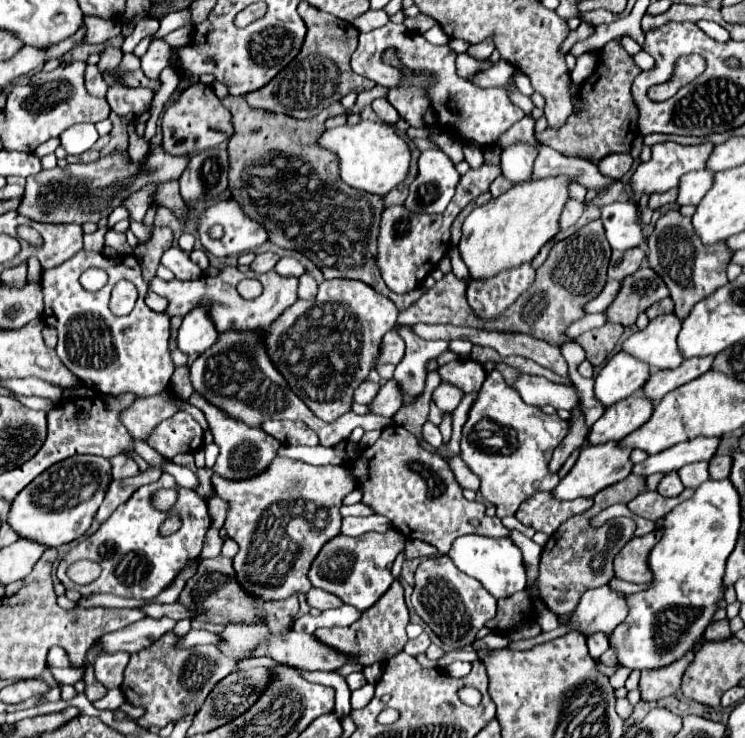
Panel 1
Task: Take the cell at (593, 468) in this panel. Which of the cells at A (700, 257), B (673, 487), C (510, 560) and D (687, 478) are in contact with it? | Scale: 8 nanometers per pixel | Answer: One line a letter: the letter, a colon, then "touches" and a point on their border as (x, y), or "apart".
A: apart
B: apart
C: apart
D: apart

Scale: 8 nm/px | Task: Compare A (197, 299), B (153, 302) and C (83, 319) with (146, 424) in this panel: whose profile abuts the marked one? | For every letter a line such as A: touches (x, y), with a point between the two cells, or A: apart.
A: apart
B: apart
C: touches (152, 395)

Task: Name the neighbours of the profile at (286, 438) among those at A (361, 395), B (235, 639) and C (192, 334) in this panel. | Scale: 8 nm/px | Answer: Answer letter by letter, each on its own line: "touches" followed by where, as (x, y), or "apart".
A: apart
B: apart
C: apart

